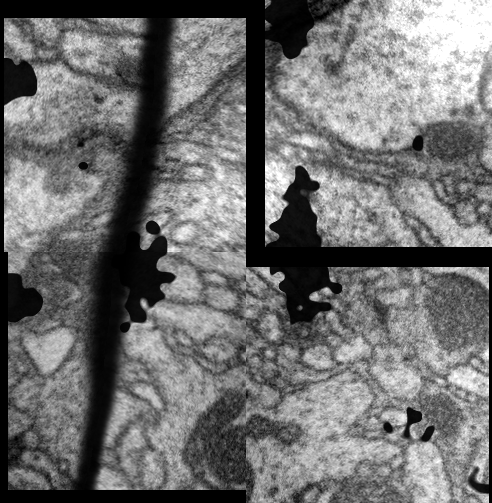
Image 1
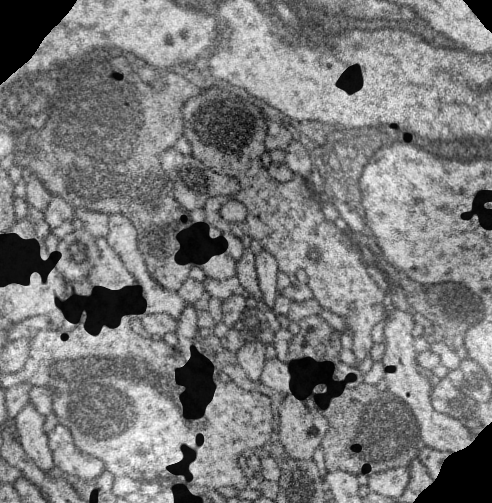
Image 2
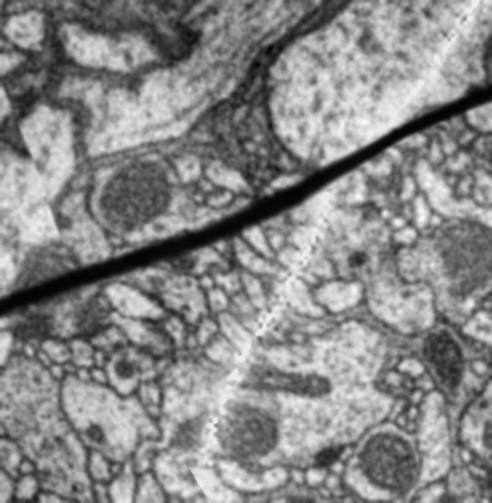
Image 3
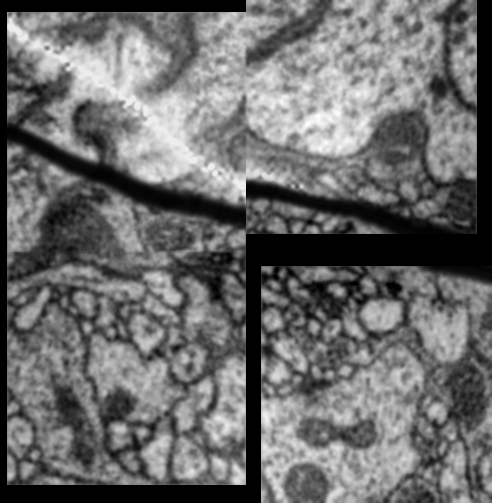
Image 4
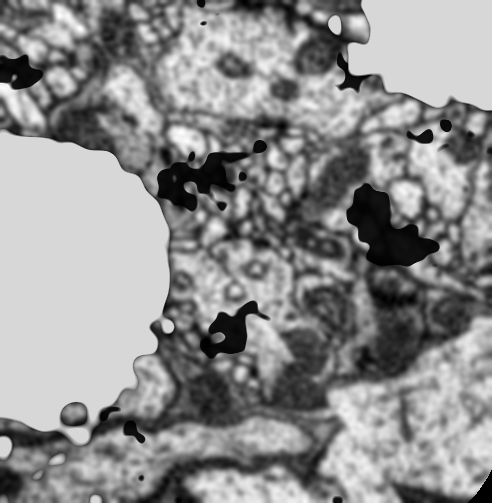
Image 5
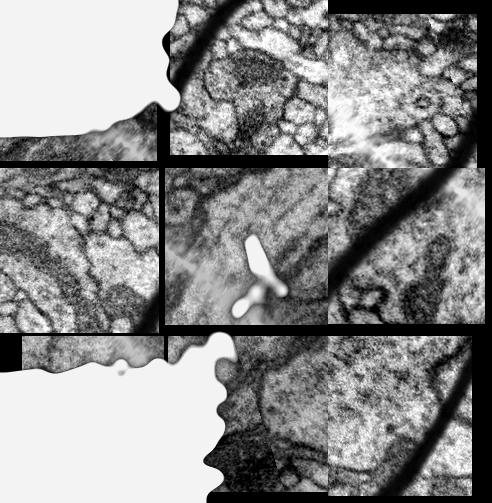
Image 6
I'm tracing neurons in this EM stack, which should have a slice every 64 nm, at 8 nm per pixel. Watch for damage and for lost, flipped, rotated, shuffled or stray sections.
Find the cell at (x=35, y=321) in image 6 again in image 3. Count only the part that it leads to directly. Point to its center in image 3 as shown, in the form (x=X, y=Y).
(x=4, y=452)

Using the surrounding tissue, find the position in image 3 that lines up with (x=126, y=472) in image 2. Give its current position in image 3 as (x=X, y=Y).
(x=307, y=466)

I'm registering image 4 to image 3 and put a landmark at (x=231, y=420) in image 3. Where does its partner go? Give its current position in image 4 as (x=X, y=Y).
(x=294, y=479)

